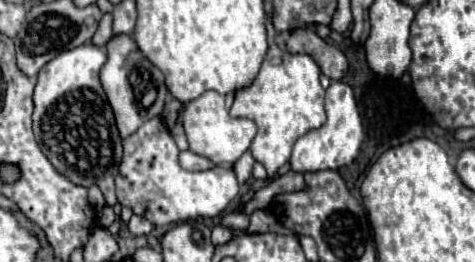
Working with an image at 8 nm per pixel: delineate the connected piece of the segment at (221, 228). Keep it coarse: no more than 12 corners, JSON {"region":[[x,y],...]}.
{"region":[[215,225],[212,239],[215,245],[225,245],[235,231],[225,225]]}

